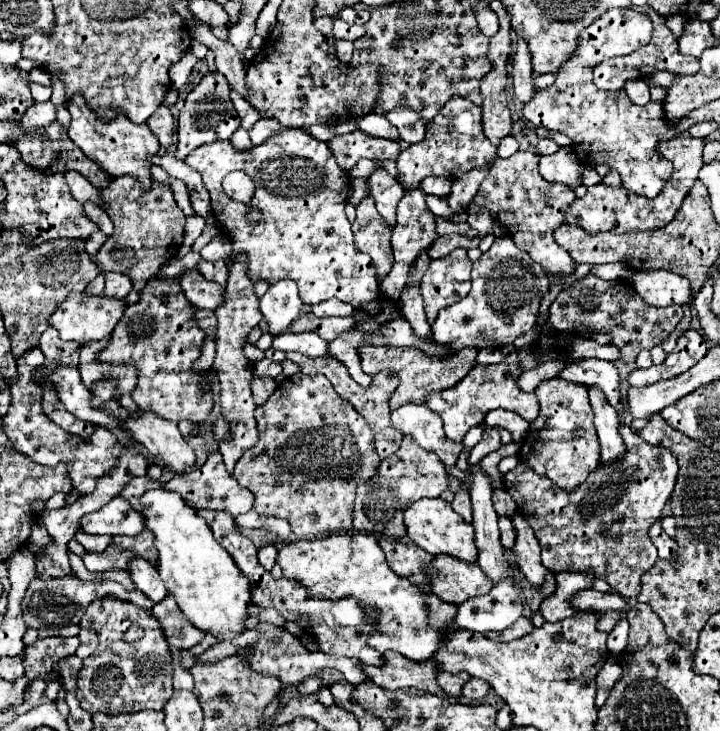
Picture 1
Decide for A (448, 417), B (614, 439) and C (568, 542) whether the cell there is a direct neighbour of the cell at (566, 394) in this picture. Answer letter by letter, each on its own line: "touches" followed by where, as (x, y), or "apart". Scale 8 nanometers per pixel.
A: touches (539, 407)
B: touches (594, 425)
C: touches (556, 484)

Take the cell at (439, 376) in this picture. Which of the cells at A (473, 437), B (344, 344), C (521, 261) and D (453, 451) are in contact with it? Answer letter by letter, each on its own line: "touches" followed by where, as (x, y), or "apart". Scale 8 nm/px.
A: apart
B: touches (360, 358)
C: touches (467, 347)
D: touches (410, 403)

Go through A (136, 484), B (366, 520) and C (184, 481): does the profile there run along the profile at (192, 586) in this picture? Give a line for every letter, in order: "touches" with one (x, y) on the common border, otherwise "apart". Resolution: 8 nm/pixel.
A: touches (145, 493)
B: apart
C: touches (181, 497)

